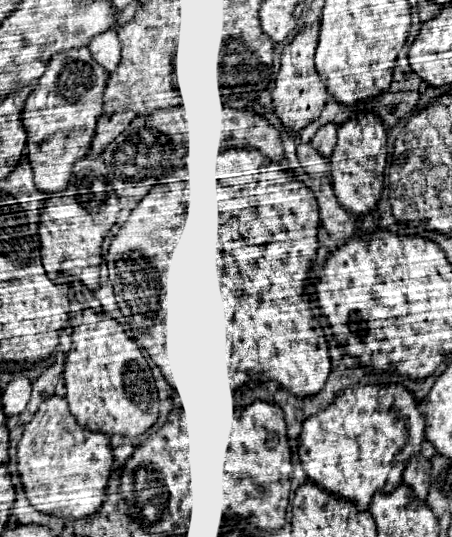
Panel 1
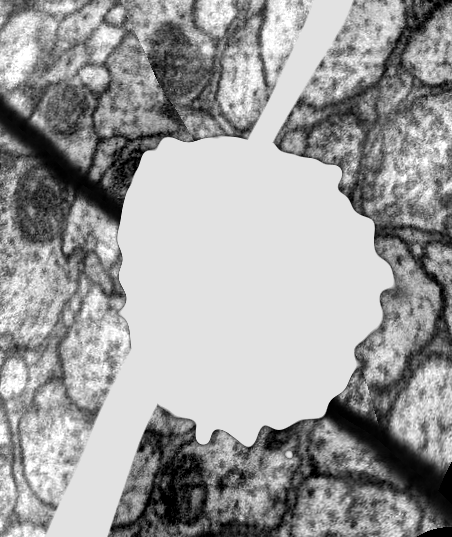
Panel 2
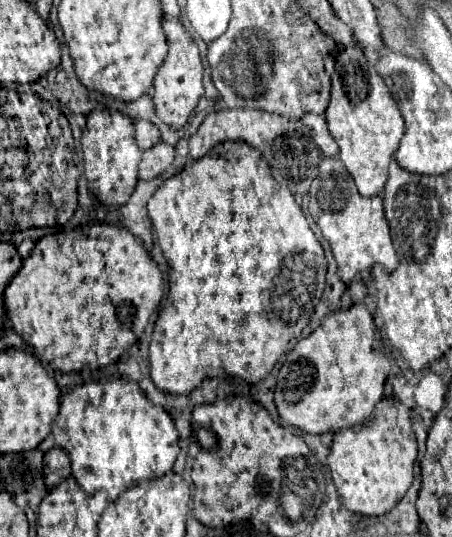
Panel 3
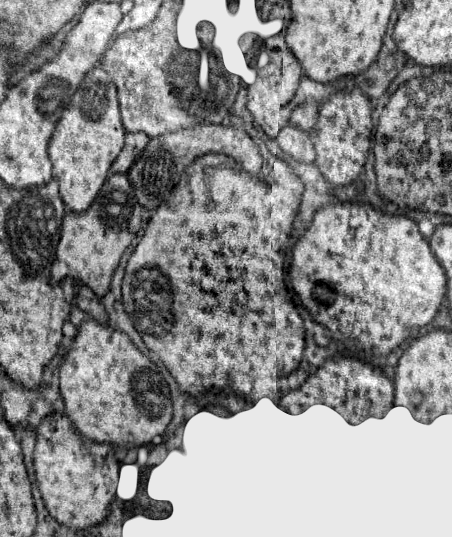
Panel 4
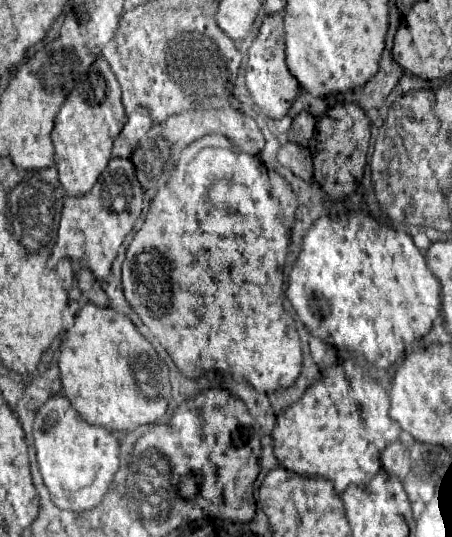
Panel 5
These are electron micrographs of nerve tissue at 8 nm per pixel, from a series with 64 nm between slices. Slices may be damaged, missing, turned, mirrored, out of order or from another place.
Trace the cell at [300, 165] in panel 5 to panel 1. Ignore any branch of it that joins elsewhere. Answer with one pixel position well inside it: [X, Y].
[318, 167]

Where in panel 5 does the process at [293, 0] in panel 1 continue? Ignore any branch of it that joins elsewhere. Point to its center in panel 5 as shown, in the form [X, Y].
[238, 8]

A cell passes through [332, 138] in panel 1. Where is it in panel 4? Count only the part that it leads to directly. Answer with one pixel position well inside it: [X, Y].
[304, 118]

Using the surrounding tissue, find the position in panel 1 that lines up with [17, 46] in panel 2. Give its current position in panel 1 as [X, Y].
[26, 19]

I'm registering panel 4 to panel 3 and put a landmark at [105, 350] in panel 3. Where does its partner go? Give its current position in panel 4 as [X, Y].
[348, 334]

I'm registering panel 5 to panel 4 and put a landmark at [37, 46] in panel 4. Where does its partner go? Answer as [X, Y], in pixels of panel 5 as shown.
[39, 30]

